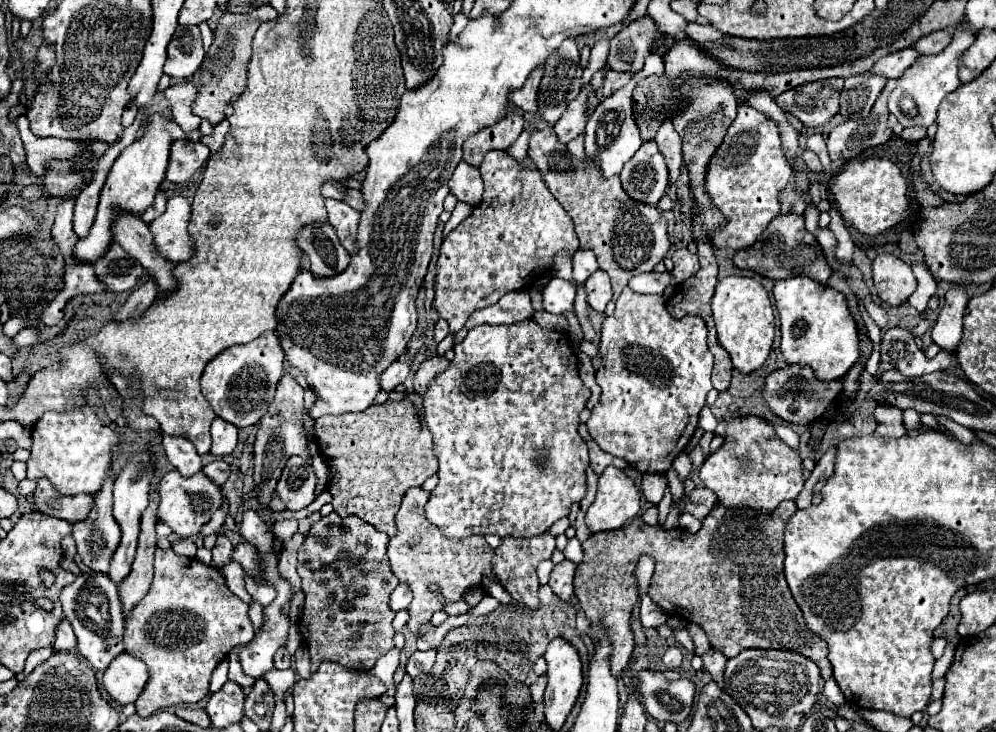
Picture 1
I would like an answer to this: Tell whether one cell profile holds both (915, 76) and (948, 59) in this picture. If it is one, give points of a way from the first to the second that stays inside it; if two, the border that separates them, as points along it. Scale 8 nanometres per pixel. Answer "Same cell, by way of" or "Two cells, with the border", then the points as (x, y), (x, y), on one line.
Same cell, by way of (933, 71)

